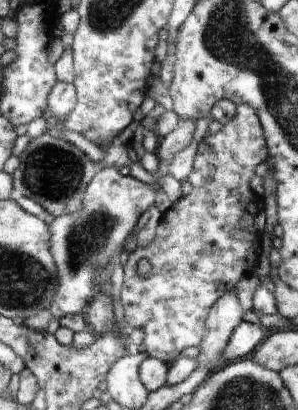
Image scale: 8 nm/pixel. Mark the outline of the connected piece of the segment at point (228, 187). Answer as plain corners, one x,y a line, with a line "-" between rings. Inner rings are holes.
238,103
235,116
215,134
207,133
198,144
193,170
188,181
192,190
187,196
173,202
170,209
162,213
158,221
155,237
146,246
137,246
129,254
123,266
124,276
120,292
124,318
128,326
144,330
144,346
150,357
170,365
179,359
186,348
200,345
205,336
204,322
206,312
222,297
223,293
236,290
236,284
246,273
254,273
258,258
262,254
259,230
254,226
254,218
260,212
260,204
254,198
248,180
255,176
254,168
268,160
266,148
268,140
260,122
260,116
252,105
-
141,258
147,258
152,266
150,276
140,276
136,264

